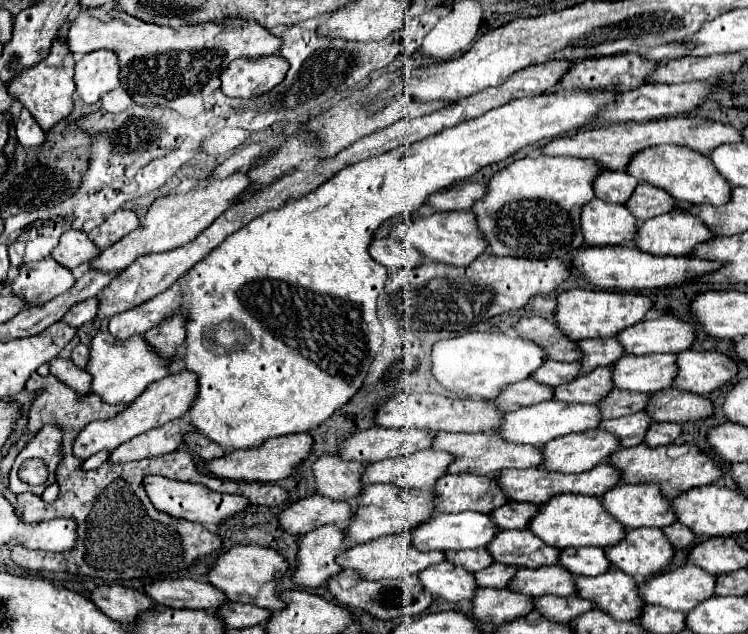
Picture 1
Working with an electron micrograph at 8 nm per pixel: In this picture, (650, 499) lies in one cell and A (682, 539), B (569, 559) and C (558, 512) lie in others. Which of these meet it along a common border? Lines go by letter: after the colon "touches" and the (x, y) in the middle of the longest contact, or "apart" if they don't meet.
A: touches (669, 524)
B: apart
C: touches (611, 515)

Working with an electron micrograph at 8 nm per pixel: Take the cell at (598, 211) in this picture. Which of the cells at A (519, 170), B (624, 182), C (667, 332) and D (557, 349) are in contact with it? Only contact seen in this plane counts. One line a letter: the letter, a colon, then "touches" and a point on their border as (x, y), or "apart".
A: touches (579, 219)
B: touches (608, 201)
C: apart
D: apart

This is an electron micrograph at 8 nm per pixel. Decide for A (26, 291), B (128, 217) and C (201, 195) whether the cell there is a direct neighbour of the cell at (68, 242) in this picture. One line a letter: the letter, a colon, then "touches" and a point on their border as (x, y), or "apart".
A: touches (59, 263)
B: touches (93, 242)
C: touches (94, 257)

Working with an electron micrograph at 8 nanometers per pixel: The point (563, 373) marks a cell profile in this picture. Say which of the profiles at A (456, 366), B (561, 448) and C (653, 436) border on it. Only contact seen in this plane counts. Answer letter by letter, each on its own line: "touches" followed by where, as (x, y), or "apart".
A: touches (537, 368)
B: apart
C: apart

